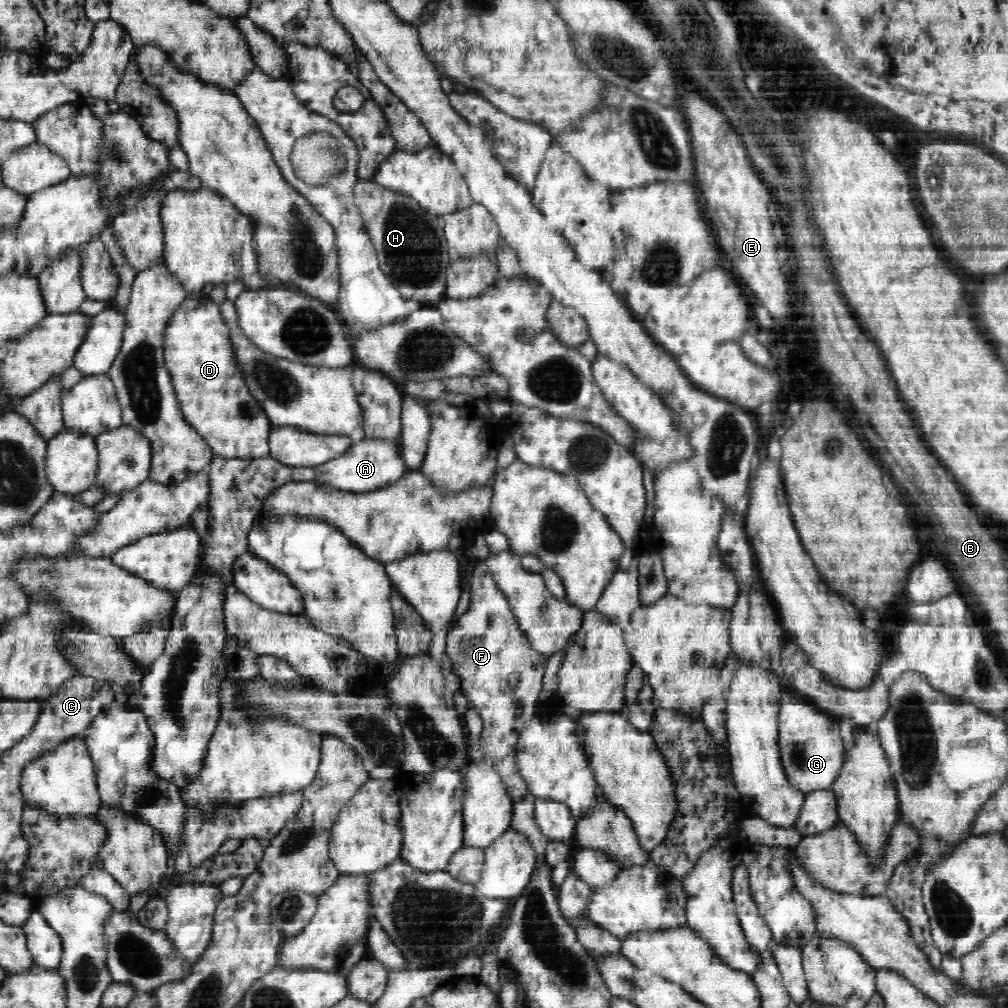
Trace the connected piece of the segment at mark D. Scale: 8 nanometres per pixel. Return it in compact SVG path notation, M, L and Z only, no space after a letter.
M203 290L189 292L175 308L163 331L164 362L177 401L186 423L202 436L213 457L269 457L269 436L273 426L239 372L220 305L208 295Z

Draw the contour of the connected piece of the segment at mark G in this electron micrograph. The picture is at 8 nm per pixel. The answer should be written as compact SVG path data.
M788 690L782 692L781 696L778 732L782 766L785 767L789 781L806 794L813 790L831 790L842 768L845 753L838 718L830 720L818 708L806 704L800 692Z

